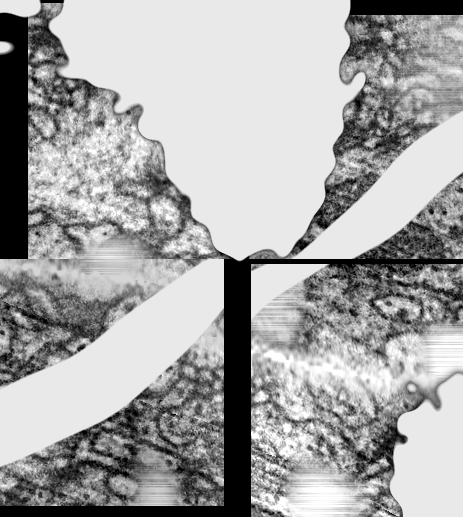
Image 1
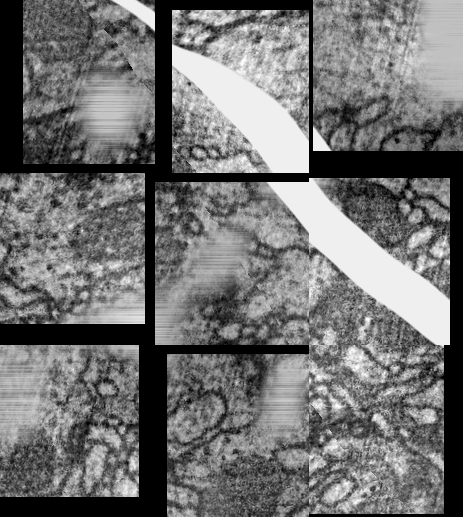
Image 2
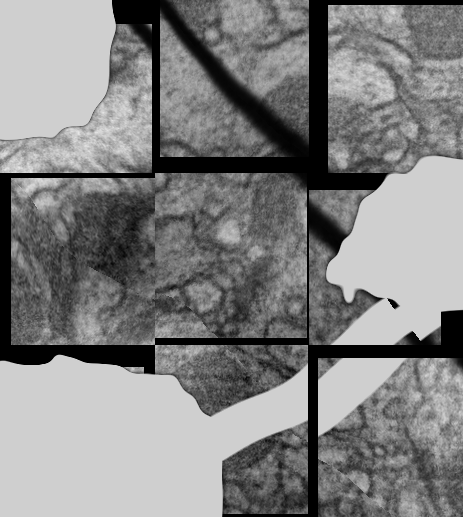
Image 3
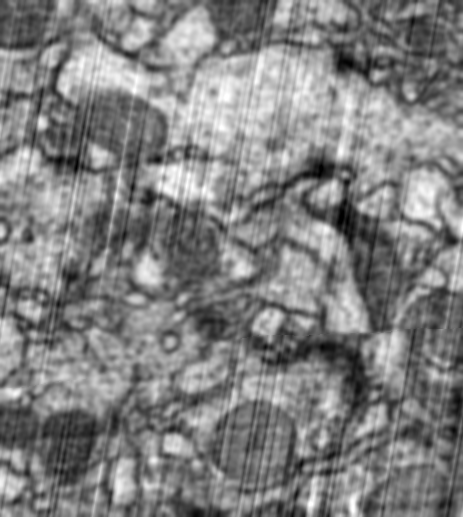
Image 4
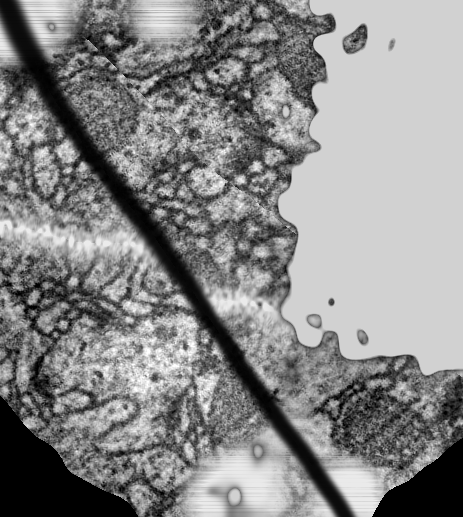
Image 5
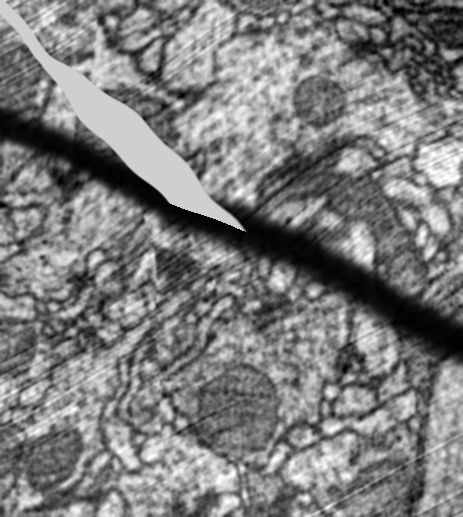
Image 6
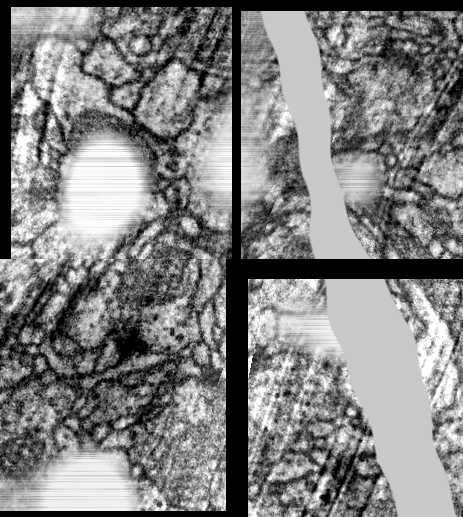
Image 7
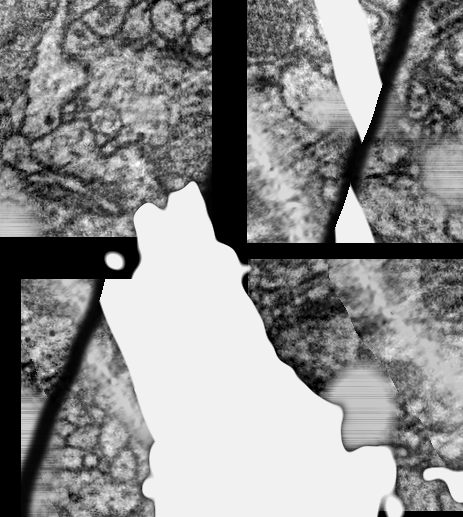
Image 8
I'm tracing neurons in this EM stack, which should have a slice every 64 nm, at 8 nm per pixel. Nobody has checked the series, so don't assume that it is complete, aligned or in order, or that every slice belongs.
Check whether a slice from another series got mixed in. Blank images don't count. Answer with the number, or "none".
none

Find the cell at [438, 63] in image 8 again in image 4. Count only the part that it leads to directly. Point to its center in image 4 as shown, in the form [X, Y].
[54, 52]

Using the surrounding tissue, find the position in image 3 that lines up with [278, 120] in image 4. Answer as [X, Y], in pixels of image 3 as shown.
[197, 85]

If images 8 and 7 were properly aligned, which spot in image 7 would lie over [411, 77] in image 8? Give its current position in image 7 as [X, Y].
[56, 112]

